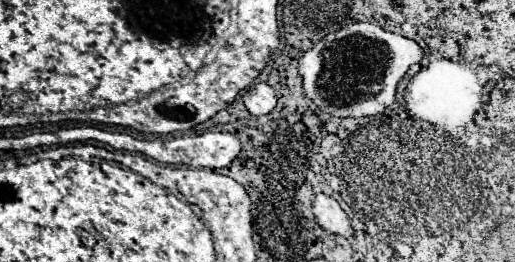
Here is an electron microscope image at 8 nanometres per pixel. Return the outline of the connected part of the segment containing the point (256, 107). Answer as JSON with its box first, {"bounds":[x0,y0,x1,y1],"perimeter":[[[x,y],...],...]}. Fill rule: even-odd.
{"bounds":[242,82,276,116],"perimeter":[[[266,82],[254,84],[250,86],[244,94],[242,94],[244,106],[252,116],[264,116],[268,112],[272,112],[272,108],[276,106],[276,94],[274,88],[268,86]]]}

